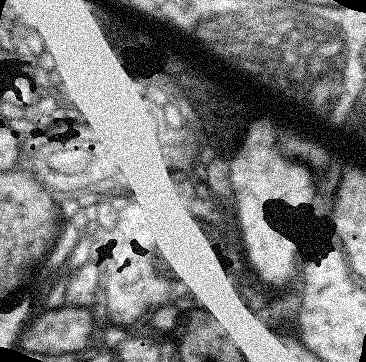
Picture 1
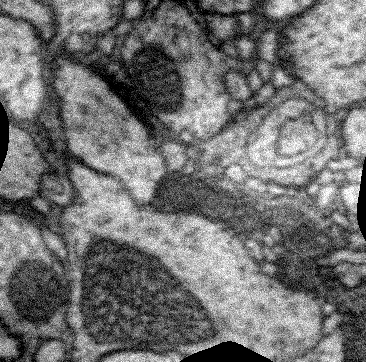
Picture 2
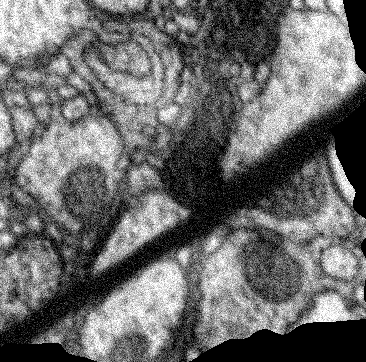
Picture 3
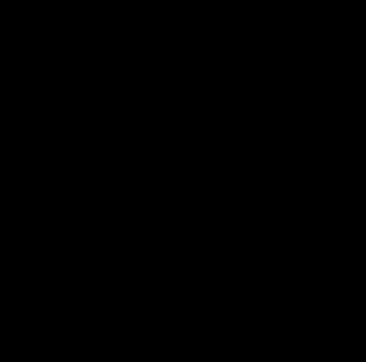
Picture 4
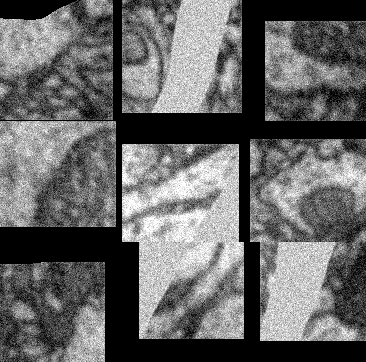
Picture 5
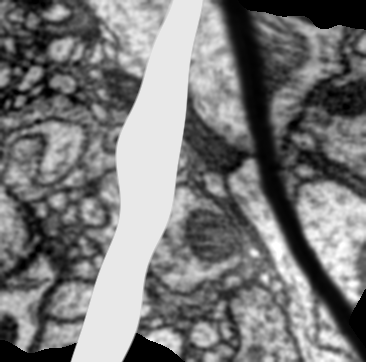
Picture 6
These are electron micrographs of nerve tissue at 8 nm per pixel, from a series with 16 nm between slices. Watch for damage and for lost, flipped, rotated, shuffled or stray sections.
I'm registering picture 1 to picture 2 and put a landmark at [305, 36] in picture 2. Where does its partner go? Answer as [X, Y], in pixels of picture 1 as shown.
[34, 244]

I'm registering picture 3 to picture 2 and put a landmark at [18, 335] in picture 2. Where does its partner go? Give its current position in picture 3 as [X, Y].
[316, 298]

